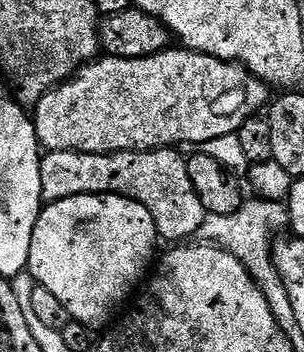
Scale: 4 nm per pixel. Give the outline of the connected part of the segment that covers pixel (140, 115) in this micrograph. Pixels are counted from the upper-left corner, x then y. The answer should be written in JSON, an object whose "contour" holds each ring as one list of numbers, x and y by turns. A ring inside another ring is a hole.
{"contour":[[183,46,129,60,105,55,84,65,71,80,52,88,34,105,36,136,41,149,49,152,149,152,180,142,208,142,237,134,246,121,260,112,260,107,269,103,268,92,269,85,241,64,189,52]]}

